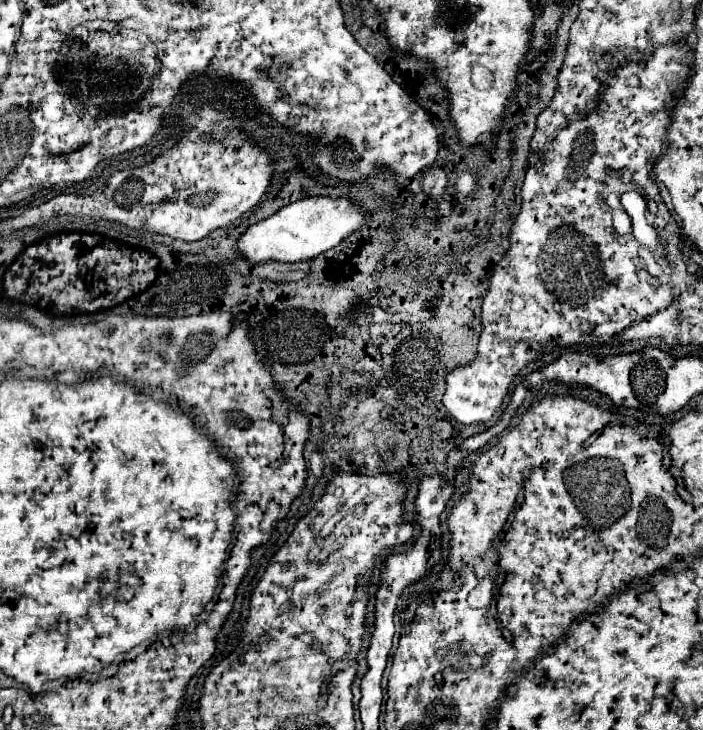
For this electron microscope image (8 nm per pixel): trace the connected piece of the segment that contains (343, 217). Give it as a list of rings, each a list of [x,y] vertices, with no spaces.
[[[308,197],[296,203],[290,203],[270,215],[268,219],[248,227],[236,241],[234,249],[250,265],[260,265],[268,261],[278,263],[304,263],[316,255],[336,247],[346,235],[354,233],[364,225],[368,217],[366,209],[352,205],[348,199],[330,199],[330,197]]]

